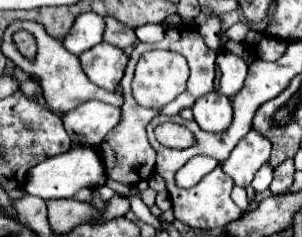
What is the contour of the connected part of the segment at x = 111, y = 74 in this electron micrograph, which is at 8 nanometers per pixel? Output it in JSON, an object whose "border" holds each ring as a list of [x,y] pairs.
{"border":[[[98,43],[96,47],[80,55],[80,65],[88,79],[94,85],[104,87],[106,91],[114,91],[118,87],[126,63],[128,63],[126,53],[110,43]]]}

